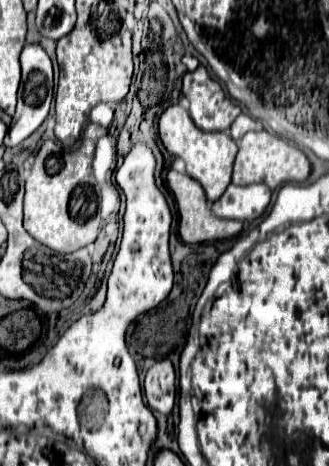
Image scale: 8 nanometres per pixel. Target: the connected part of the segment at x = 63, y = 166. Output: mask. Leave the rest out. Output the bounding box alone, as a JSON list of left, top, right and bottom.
[23,123,107,253]

